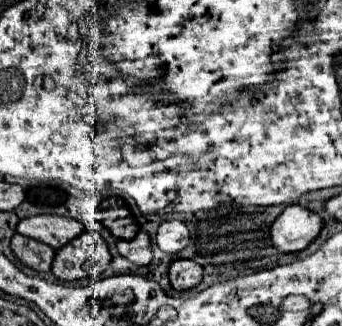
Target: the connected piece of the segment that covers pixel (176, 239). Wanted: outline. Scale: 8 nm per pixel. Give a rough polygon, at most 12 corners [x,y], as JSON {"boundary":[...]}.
{"boundary":[[179,220],[159,226],[155,240],[165,254],[189,246],[189,230]]}

